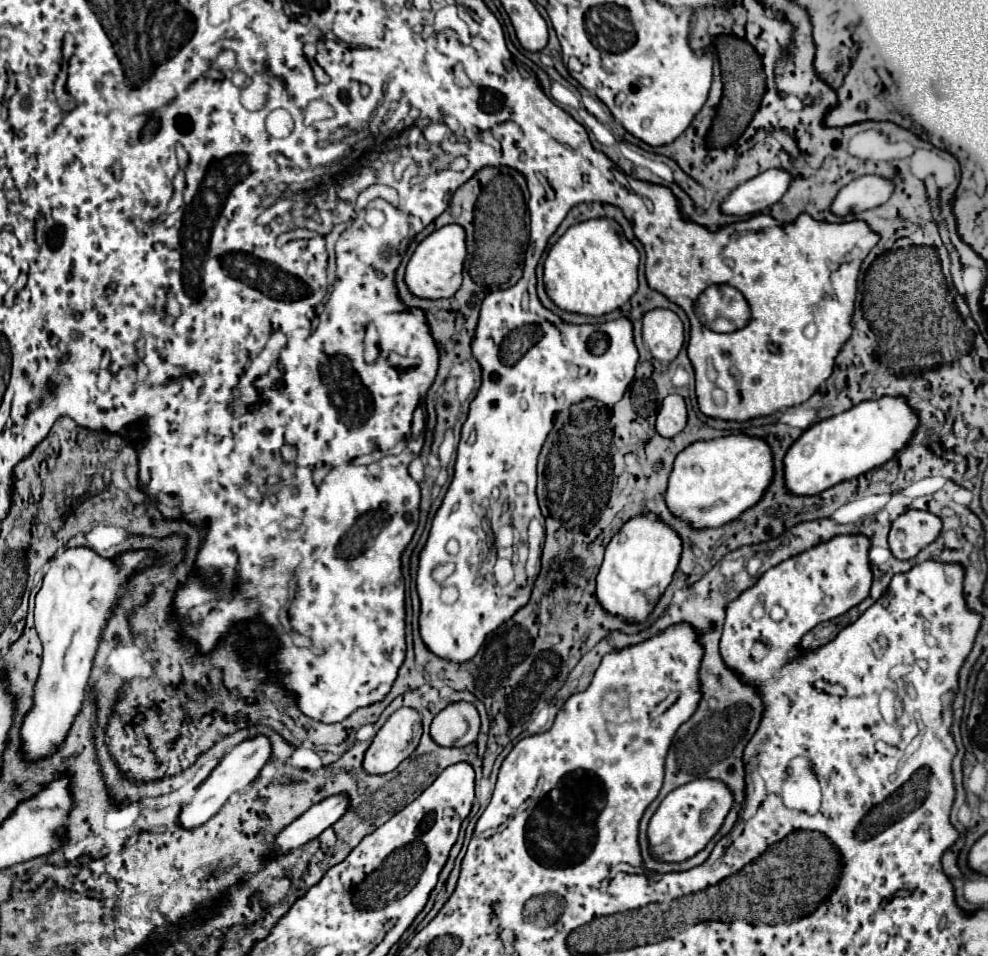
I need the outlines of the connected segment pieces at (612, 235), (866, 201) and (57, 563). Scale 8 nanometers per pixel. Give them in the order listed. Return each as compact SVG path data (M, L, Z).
M597 217L569 227L551 247L545 259L543 281L549 297L561 309L581 315L605 315L627 303L637 291L637 269L639 251L631 241L619 235L619 223L615 219Z
M863 175L845 185L833 201L835 215L847 215L851 211L865 211L883 205L895 191L893 181L875 175Z
M71 547L49 559L41 589L35 595L33 611L35 629L43 643L43 663L35 685L35 705L21 727L23 753L27 759L51 755L65 739L81 709L103 629L107 627L123 589L135 573L149 569L157 559L159 553L153 549L123 551L121 555L107 559L89 547Z

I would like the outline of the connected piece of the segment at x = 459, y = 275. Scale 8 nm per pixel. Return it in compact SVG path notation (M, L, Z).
M445 225L443 229L433 231L429 237L425 237L419 247L415 249L405 281L413 295L417 297L427 297L427 299L441 299L441 297L451 297L463 283L463 265L467 259L467 243L465 243L465 233L461 225Z

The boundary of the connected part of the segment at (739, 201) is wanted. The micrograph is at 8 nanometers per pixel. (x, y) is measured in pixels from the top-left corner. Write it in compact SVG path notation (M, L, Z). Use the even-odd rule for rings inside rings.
M767 169L739 185L721 205L731 215L755 215L777 203L789 189L793 177L787 169Z

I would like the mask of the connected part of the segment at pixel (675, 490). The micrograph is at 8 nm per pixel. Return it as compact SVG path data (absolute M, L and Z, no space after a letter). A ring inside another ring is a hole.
M737 433L737 435L725 435L711 441L697 441L677 455L673 473L669 477L665 501L677 517L687 519L693 527L721 527L733 521L735 517L739 517L739 513L747 511L751 505L755 505L755 501L763 497L763 489L771 485L773 475L775 475L775 467L773 467L771 447L761 437Z

